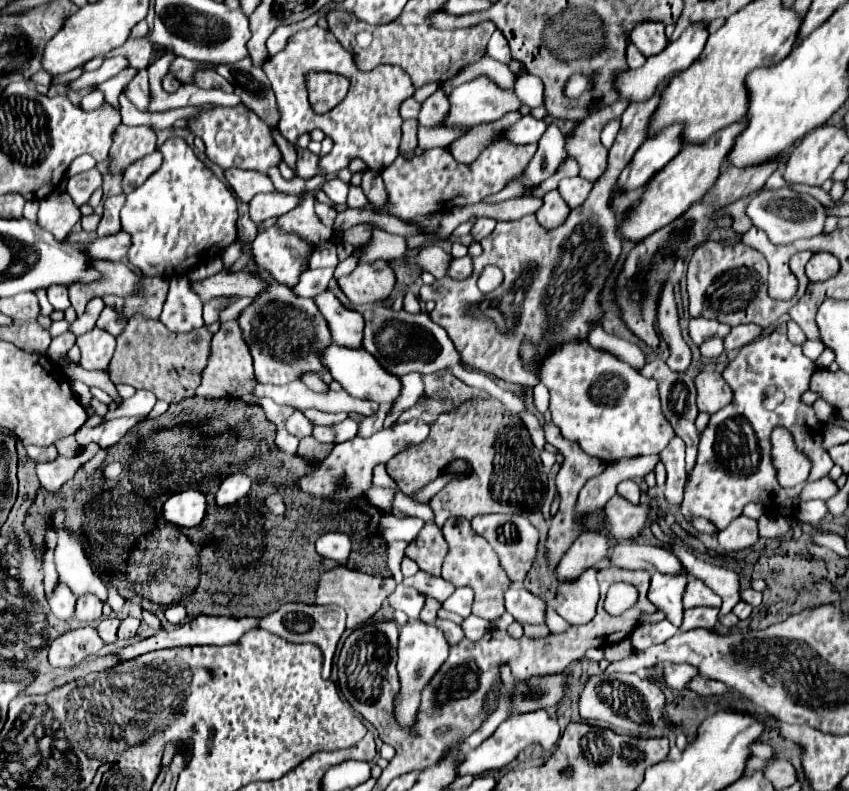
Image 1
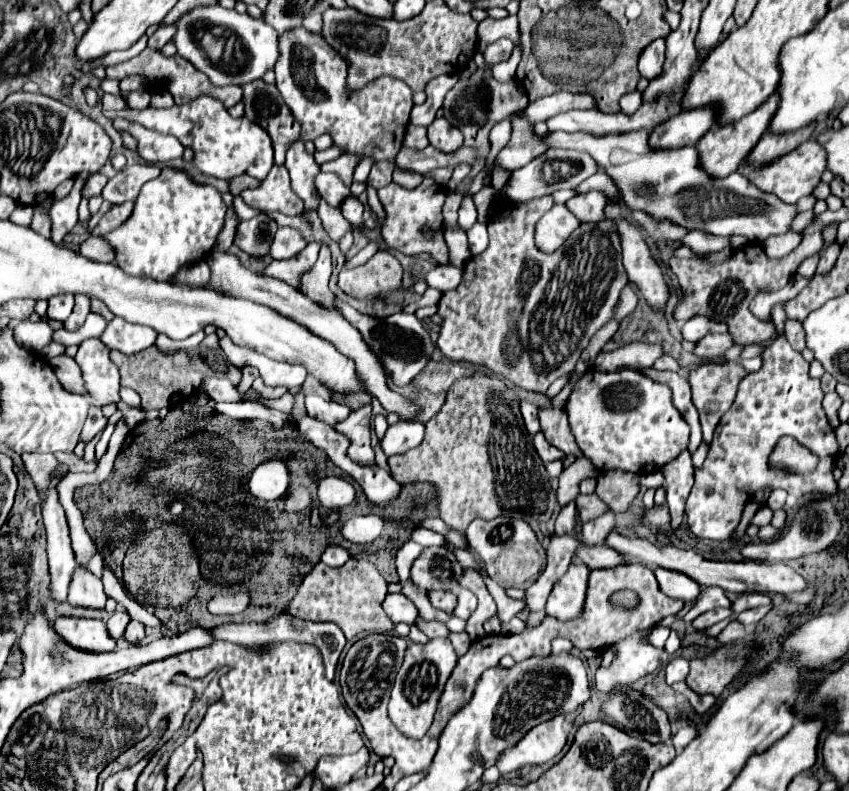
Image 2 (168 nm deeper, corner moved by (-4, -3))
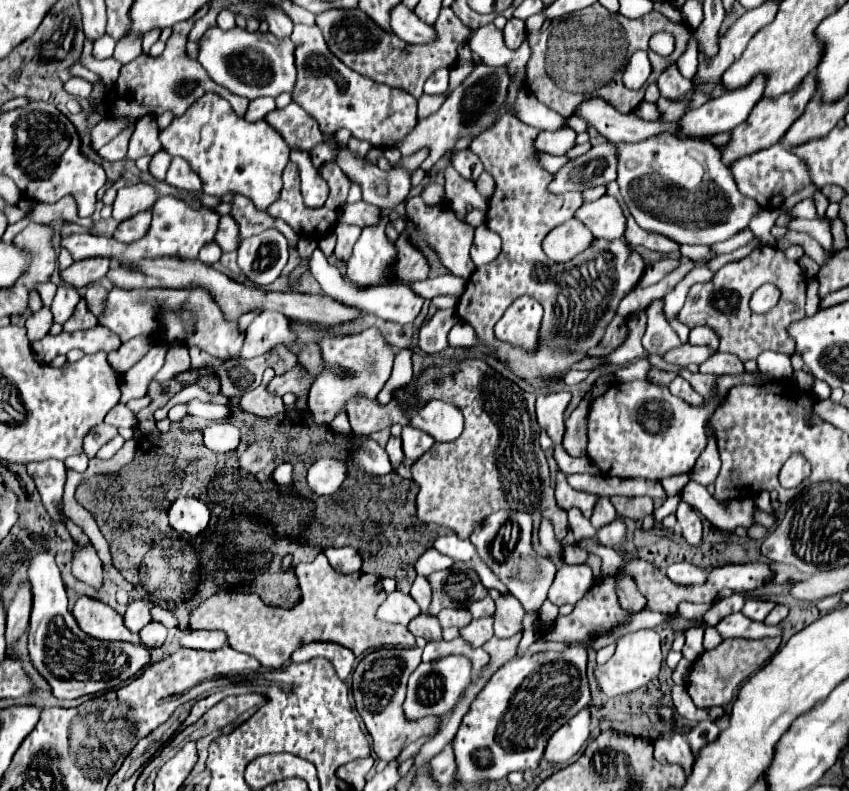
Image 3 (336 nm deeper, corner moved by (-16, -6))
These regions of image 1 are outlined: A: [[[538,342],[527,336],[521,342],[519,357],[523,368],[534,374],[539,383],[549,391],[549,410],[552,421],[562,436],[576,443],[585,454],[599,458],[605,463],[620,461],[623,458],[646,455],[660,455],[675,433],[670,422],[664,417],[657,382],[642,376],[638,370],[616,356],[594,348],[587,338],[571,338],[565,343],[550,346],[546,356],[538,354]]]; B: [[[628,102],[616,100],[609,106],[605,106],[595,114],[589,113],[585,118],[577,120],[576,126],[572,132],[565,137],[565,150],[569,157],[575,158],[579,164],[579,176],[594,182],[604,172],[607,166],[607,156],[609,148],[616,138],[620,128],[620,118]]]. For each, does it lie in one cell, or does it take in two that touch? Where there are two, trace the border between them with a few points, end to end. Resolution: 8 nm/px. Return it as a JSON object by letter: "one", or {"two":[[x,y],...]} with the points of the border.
{"A":"one","B":{"two":[[619,119],[612,119],[600,132],[600,141],[608,149]]}}

